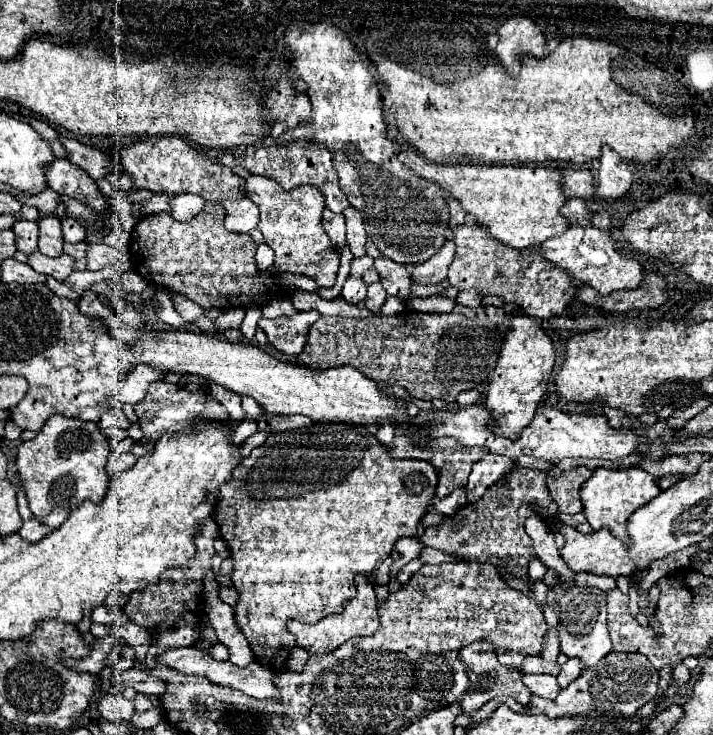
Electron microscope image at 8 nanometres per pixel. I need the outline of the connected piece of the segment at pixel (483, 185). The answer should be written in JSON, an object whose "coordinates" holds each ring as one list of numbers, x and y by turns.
{"coordinates":[[401,144,401,162,407,164,417,176,427,178,443,188,447,198,455,198,463,212,473,216,475,222,485,228,495,240,511,246,511,248,529,248,539,246,551,236,559,236,569,226,569,220,565,220,559,214,559,208,565,204,565,194,559,188,561,174,555,168,541,168,541,166,479,166,479,164,435,164,427,162,421,154,415,154,413,150,405,148,407,144]]}

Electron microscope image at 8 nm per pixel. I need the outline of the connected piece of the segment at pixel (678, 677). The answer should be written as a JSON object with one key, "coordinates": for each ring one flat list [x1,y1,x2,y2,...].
{"coordinates":[[677,664,677,666,673,668,673,678,671,678,669,686,683,688,689,680,691,680,691,670,689,670,685,664]]}

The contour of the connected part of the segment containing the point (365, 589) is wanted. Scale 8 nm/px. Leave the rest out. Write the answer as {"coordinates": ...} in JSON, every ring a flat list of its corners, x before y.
{"coordinates":[[357,576,355,580,359,580,359,594,355,596,353,602,349,602,345,606,345,610,341,614,325,616,317,624,303,624,303,622,297,622,297,620,287,620,289,632,297,638,297,646,307,650,309,654,329,654,335,648,339,648,341,644,345,644,347,640,351,640,355,636,371,636,379,628,377,598,375,598,371,576]]}

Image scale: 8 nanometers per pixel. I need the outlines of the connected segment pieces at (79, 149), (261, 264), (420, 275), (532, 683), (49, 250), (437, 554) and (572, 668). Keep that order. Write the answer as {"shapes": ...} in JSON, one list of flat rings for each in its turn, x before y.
{"shapes":[[[61,136,61,146,67,152,67,160,75,166,79,166,81,170,85,170,89,176,93,176,93,180,105,178,109,176,109,158,107,154,99,152,97,148,91,148,87,144,81,144,75,138,65,138]],[[265,243,259,245,256,250,255,260,257,262,257,267,261,271,268,270,274,265,274,252]],[[447,240,429,260,417,264,411,270,411,278,419,284,439,284,441,280,445,280,445,272,449,268,453,256,455,256,453,240]],[[525,674,523,676,523,684,537,696,541,698,549,698,549,700,555,700,557,698,557,692,559,692,559,686,557,686,557,680,555,676,551,674]],[[45,216,39,220,39,250,45,256,61,256,63,254,63,232,61,220,55,216]],[[431,547,424,548,419,558,425,564,430,564,430,565,437,565,443,562,453,563,457,561,455,556,451,556,450,554,445,554,445,552,441,552,441,550,437,550]],[[569,658,569,660,561,666,561,672,559,672,559,686,565,688,565,686,567,686,569,682,573,682,581,672,583,672,581,664,577,664,577,660]]]}

